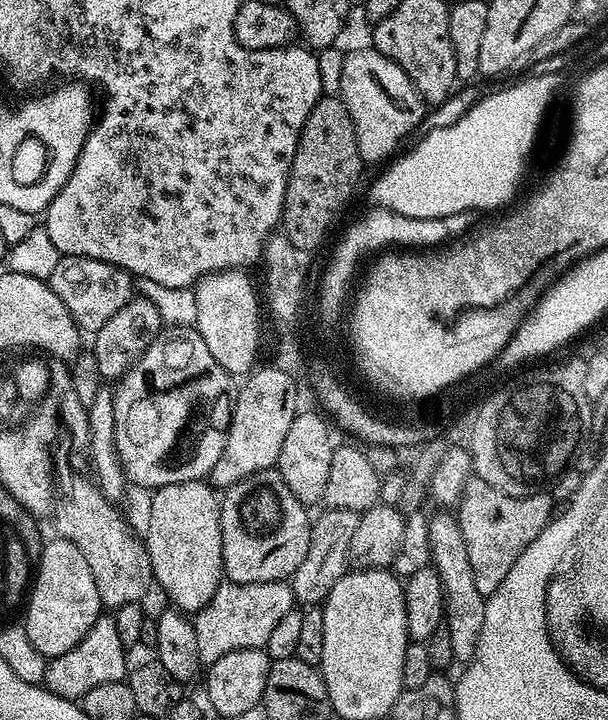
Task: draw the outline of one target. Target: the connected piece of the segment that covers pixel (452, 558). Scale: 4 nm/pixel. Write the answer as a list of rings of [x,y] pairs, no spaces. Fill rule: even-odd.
[[[438,512],[429,521],[428,532],[431,542],[433,565],[442,578],[446,615],[446,632],[450,638],[450,650],[461,664],[471,663],[476,656],[477,640],[485,621],[485,597],[478,593],[474,583],[473,570],[466,553],[465,539],[459,521],[448,512]]]

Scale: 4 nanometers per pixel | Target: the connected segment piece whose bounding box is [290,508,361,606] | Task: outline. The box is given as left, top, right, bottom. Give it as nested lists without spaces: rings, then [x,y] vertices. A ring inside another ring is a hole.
[[[328,508],[312,521],[310,550],[302,558],[302,566],[290,577],[292,592],[296,595],[296,604],[300,606],[320,606],[334,590],[334,586],[350,568],[350,542],[354,542],[354,530],[358,530],[361,513],[350,510]]]

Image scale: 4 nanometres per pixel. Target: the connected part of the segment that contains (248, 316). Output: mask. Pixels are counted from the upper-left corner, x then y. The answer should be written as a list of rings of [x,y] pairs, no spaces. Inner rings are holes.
[[[244,270],[214,272],[194,285],[198,308],[195,331],[206,342],[206,350],[214,354],[214,362],[234,378],[251,373],[257,367],[256,355],[260,352],[262,304],[259,299],[256,301],[256,292],[248,274]]]

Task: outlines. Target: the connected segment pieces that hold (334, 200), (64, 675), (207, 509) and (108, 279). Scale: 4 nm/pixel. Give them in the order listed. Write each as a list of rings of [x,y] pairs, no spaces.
[[[321,95],[306,118],[306,126],[302,126],[284,195],[283,235],[291,236],[298,250],[311,254],[323,246],[332,227],[343,218],[360,184],[360,175],[366,171],[350,110],[346,110],[343,100],[328,95]]]
[[[102,614],[94,622],[92,629],[66,654],[53,656],[44,668],[43,687],[56,696],[61,696],[73,702],[83,701],[94,686],[102,686],[106,682],[118,682],[129,675],[129,653],[126,651],[122,638],[118,638],[116,617],[112,614]]]
[[[191,480],[190,482],[178,482],[177,484],[167,484],[165,488],[155,489],[151,493],[152,505],[148,508],[148,533],[143,533],[142,539],[144,546],[148,550],[148,557],[152,563],[152,574],[155,583],[160,584],[160,588],[169,596],[171,603],[175,605],[179,611],[185,614],[195,614],[204,609],[210,602],[210,598],[214,598],[214,594],[218,590],[218,586],[225,579],[224,563],[222,562],[222,530],[220,529],[220,500],[217,493],[214,491],[211,483],[204,480]]]
[[[85,256],[61,258],[57,269],[50,279],[54,294],[62,298],[62,302],[70,310],[77,322],[82,322],[85,333],[95,334],[108,319],[134,296],[134,280],[123,268],[115,264],[107,264],[101,260],[91,260]]]

